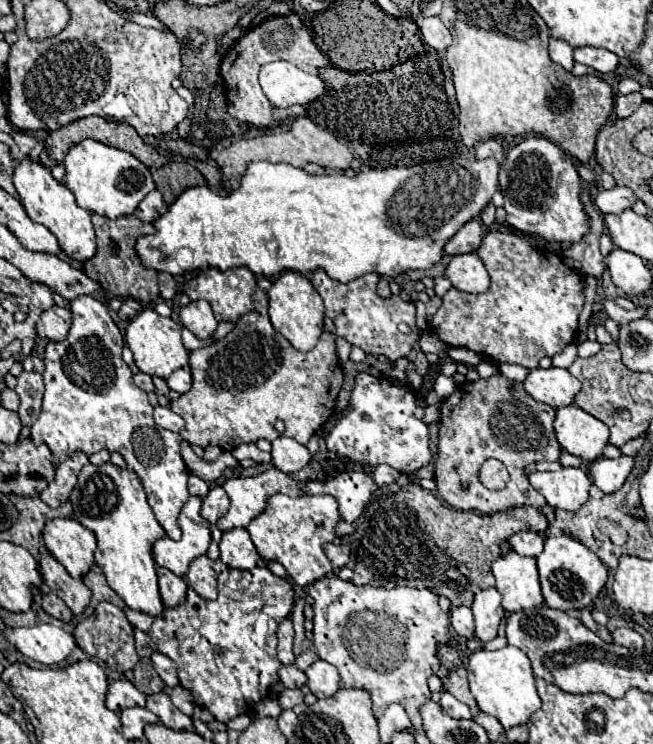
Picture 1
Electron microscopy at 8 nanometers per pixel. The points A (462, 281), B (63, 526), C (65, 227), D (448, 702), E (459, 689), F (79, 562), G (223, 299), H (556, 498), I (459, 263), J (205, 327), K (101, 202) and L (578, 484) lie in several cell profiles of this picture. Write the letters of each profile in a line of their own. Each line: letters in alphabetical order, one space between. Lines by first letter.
A I
B F
C
D
E
G
H L
J
K

